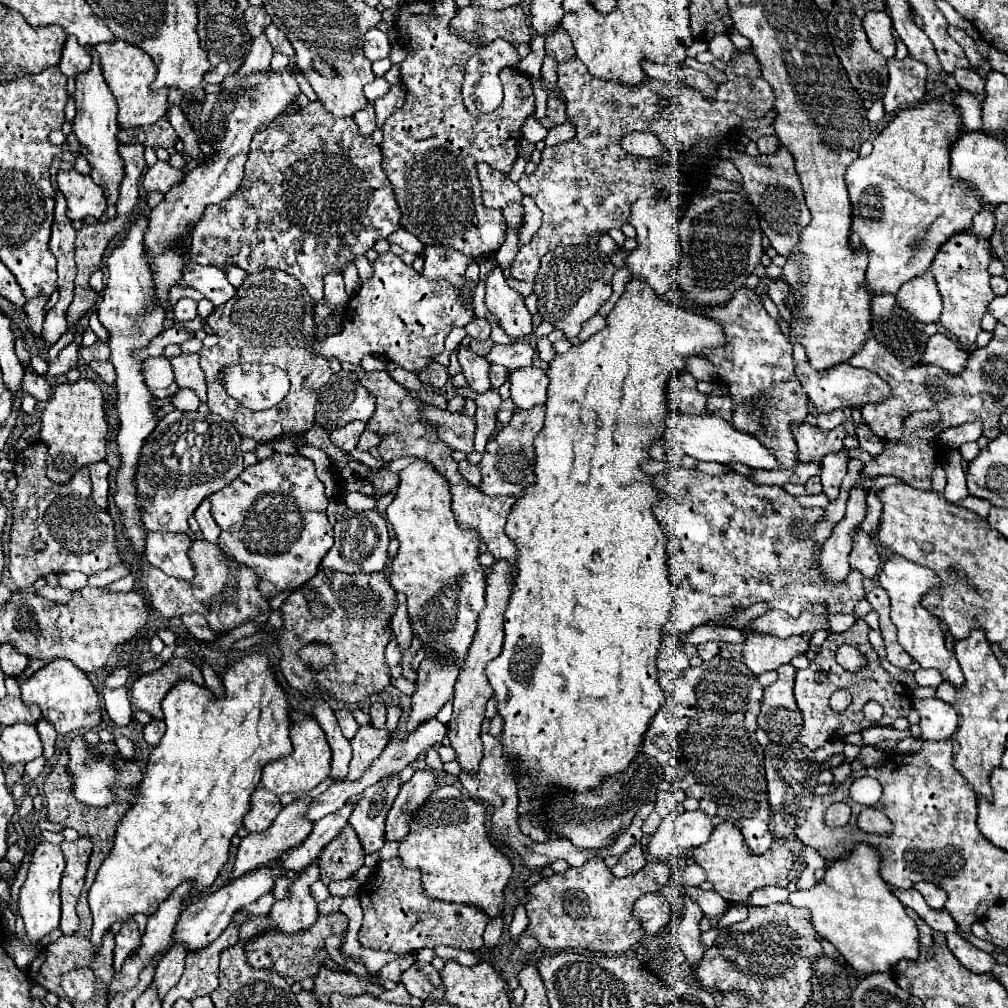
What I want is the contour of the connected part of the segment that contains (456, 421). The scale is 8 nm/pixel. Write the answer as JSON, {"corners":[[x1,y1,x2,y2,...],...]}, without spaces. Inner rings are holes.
{"corners":[[424,405,424,417,438,425,438,437,454,447,456,451,472,453,474,451,474,431,476,419,466,413,442,411,434,405]]}

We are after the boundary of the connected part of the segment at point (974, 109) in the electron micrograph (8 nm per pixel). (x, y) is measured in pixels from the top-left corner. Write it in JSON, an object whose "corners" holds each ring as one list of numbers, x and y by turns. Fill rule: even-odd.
{"corners":[[960,91,960,95,956,95,954,103,958,103,960,109,962,109,962,125,968,131,982,131,982,121,980,121,982,107,980,107,980,101,972,93]]}

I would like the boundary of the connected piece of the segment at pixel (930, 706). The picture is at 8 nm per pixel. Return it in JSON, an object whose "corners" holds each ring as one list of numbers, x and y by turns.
{"corners":[[936,697,914,699,914,709,920,715,922,739,950,739,958,727,956,711]]}

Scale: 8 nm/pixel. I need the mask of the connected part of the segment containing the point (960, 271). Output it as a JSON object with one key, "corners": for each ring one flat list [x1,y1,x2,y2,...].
{"corners":[[970,231,954,235,950,241,946,241,936,255,930,271,938,283,944,309,940,315,940,323,946,327,948,333,952,333,962,347,970,347,976,341,976,335,982,331,980,319,988,309,988,303,994,299,994,293,990,289,990,247,988,241,982,241,974,237]]}

